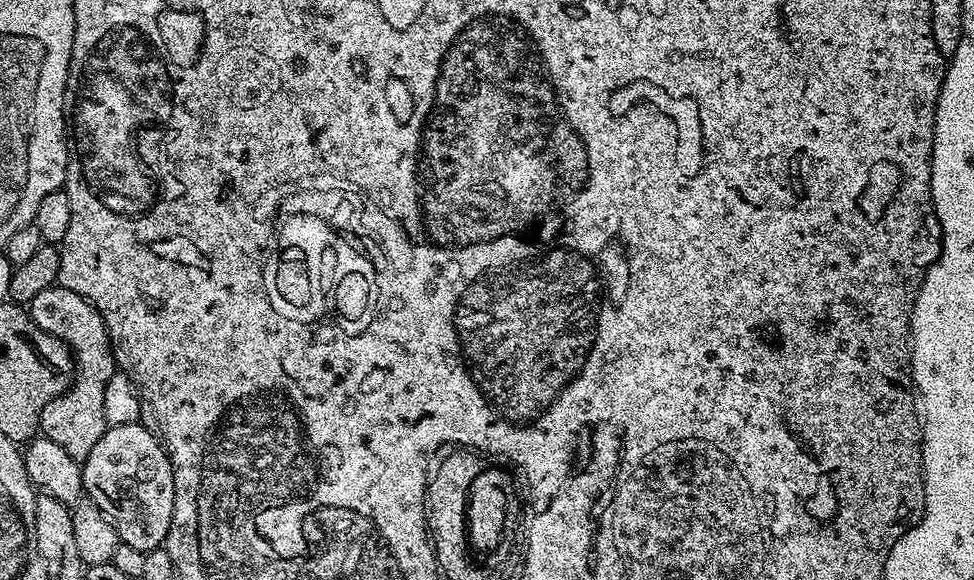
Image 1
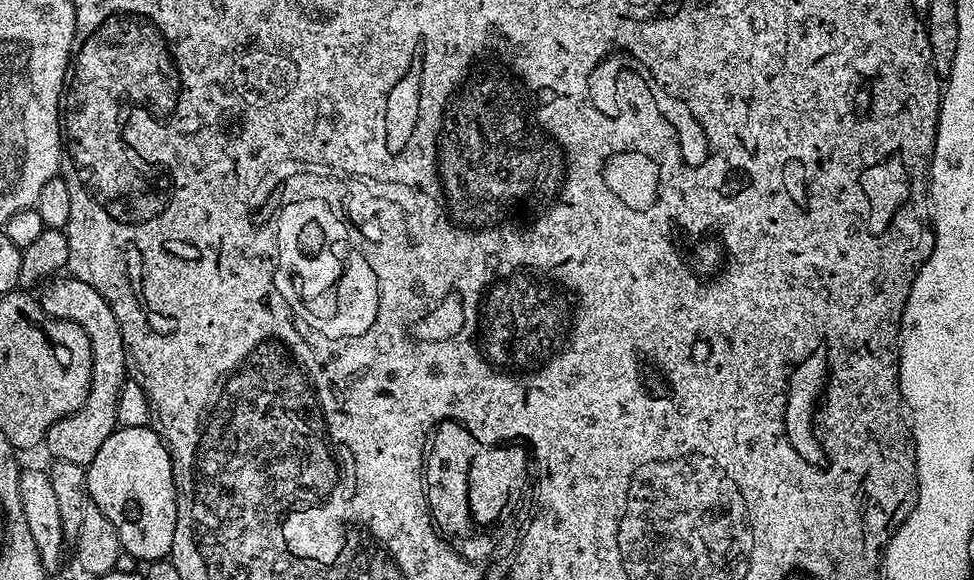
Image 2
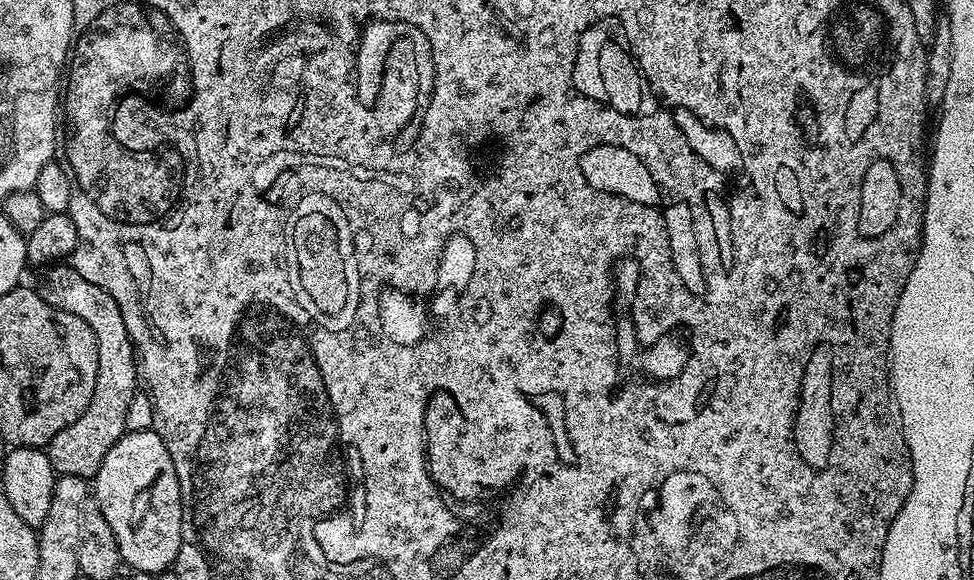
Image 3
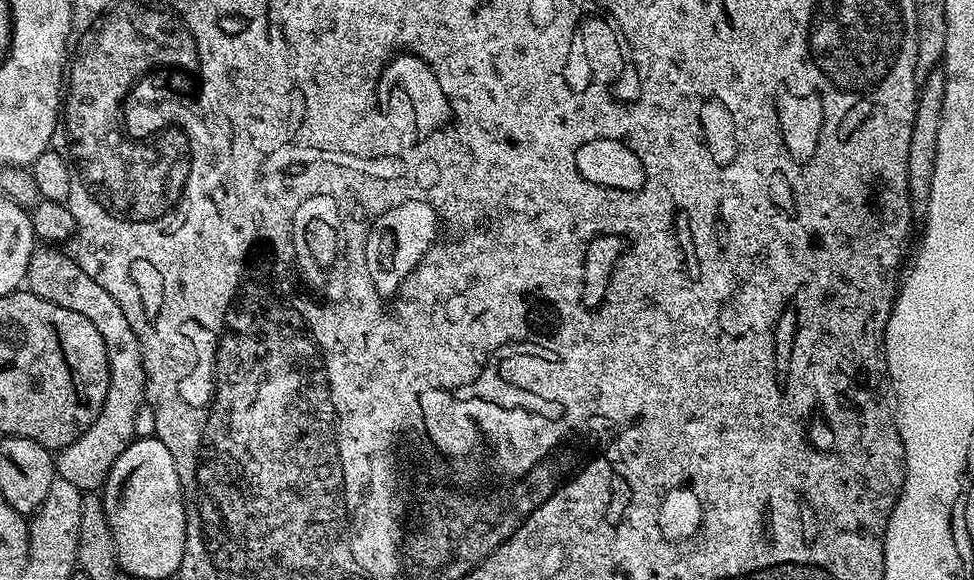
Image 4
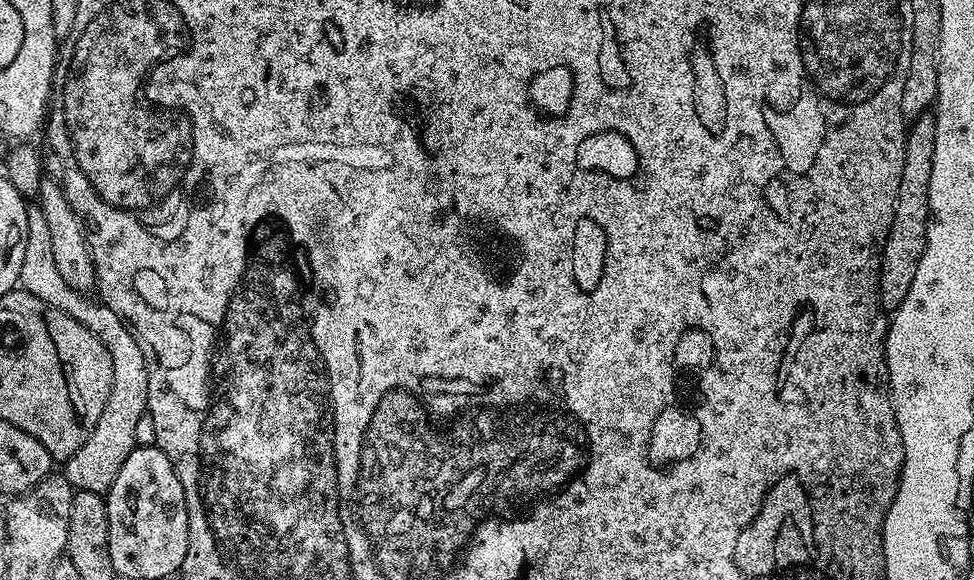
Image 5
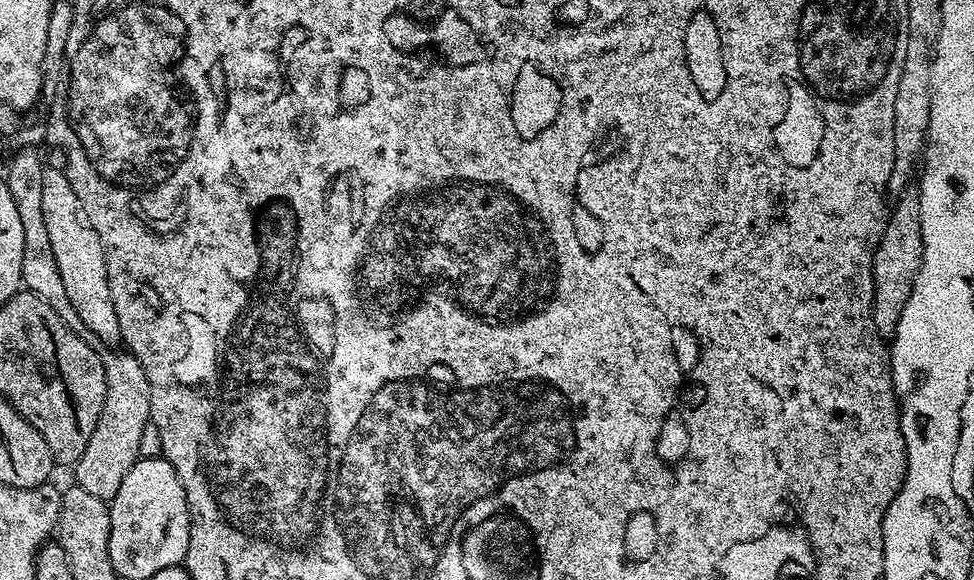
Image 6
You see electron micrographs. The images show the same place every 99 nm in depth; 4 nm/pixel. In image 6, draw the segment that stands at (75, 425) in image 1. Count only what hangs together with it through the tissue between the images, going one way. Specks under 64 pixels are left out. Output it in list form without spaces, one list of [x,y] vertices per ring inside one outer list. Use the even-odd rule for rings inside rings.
[[[39,147],[17,148],[12,152],[12,161],[8,164],[8,177],[6,183],[10,190],[10,198],[14,198],[14,206],[18,206],[18,214],[22,218],[22,274],[20,279],[27,291],[33,292],[78,338],[82,338],[87,344],[95,345],[97,338],[90,332],[89,327],[78,318],[78,313],[71,306],[70,299],[66,296],[65,287],[62,286],[58,265],[54,260],[54,253],[50,248],[49,231],[43,217],[42,208],[42,174],[46,169],[46,163],[40,157]],[[108,350],[103,353],[106,370],[106,402],[102,402],[102,414],[98,414],[98,426],[94,426],[94,434],[90,434],[90,442],[82,458],[74,466],[76,472],[75,487],[94,494],[94,498],[102,498],[110,502],[114,494],[118,494],[126,474],[130,474],[130,466],[141,459],[138,445],[142,439],[142,430],[146,430],[152,418],[152,399],[150,398],[150,382],[146,382],[146,370],[127,350]]]

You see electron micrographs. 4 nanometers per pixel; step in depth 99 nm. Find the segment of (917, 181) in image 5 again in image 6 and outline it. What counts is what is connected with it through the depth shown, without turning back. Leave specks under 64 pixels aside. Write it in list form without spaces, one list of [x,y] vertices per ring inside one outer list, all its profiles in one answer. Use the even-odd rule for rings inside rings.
[[[905,190],[899,193],[895,200],[896,205],[894,203],[891,205],[884,233],[872,259],[874,330],[878,330],[878,334],[885,338],[896,335],[898,322],[902,318],[902,310],[906,310],[906,302],[910,302],[910,294],[914,290],[918,270],[924,261],[920,193],[916,190]]]

